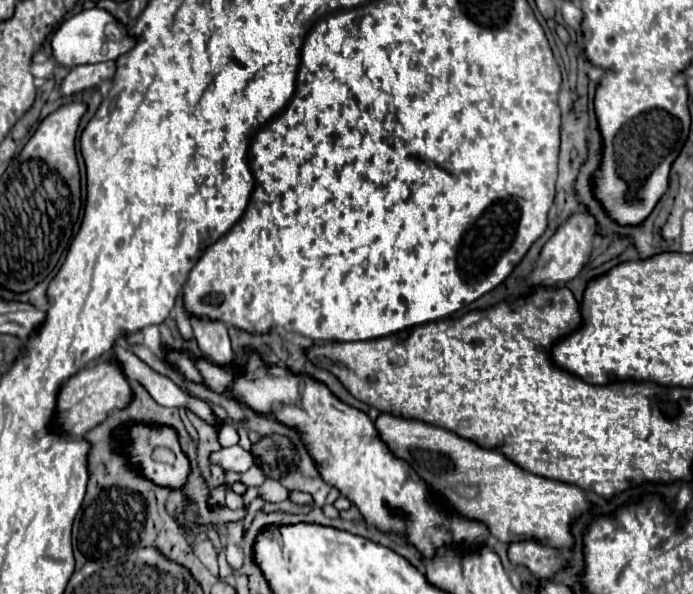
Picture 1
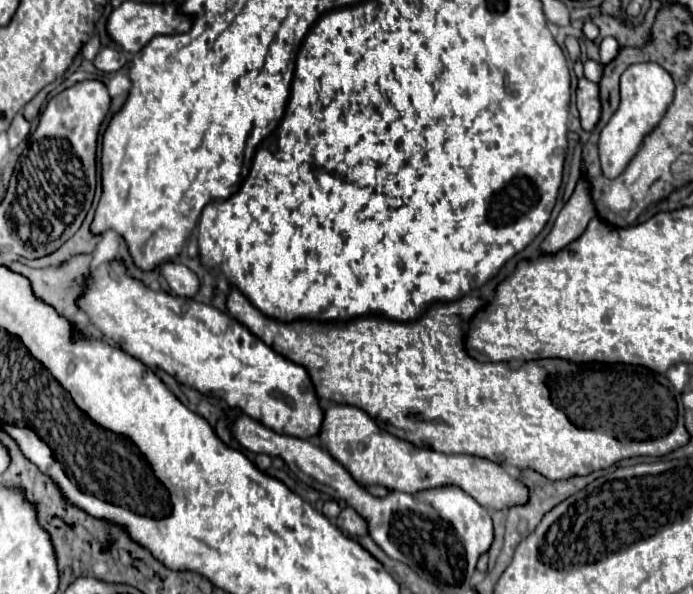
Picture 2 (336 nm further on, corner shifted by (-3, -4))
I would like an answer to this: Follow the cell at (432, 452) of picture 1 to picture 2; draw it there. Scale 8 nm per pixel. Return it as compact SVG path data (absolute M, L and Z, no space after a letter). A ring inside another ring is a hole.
M356 406L328 408L324 414L324 438L320 438L320 442L364 486L376 484L408 494L440 486L458 486L488 510L524 506L530 498L528 488L510 476L500 464L468 454L442 454L428 448L418 448L382 430L364 410Z

